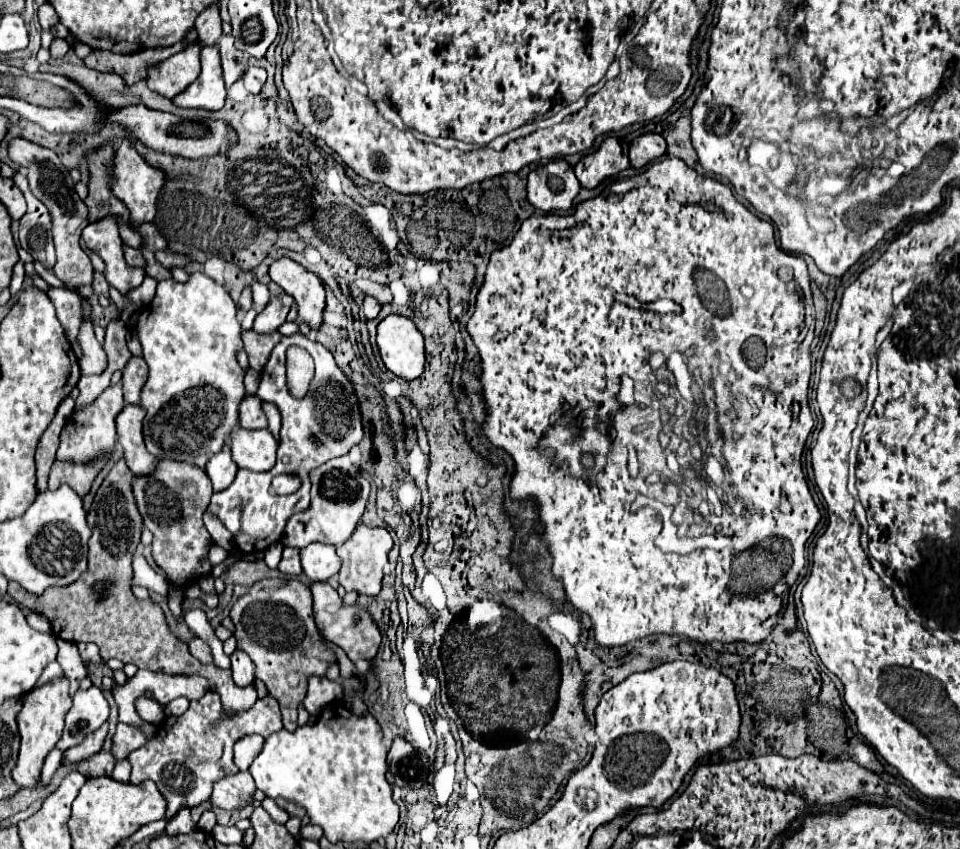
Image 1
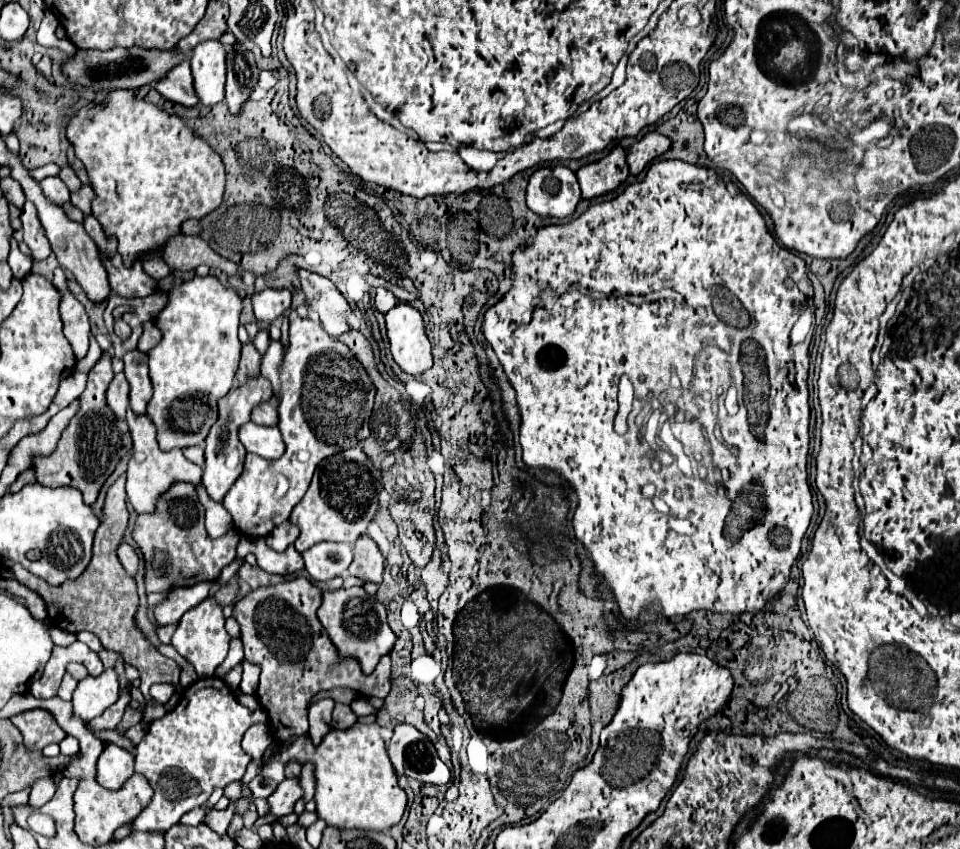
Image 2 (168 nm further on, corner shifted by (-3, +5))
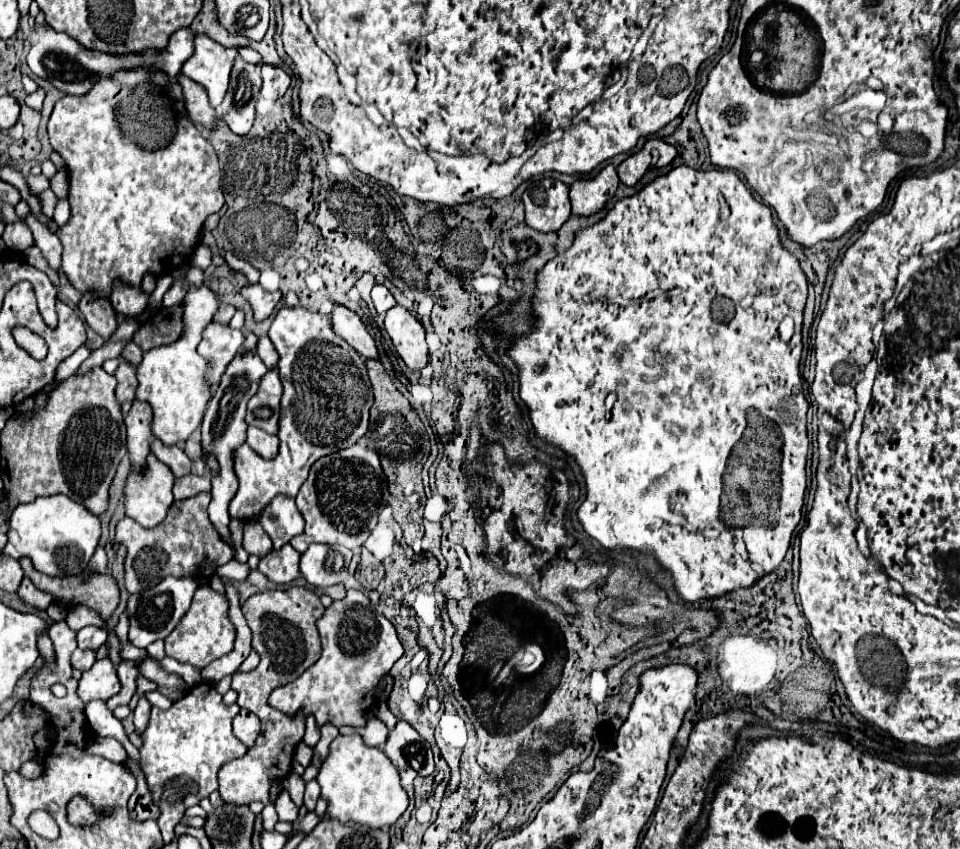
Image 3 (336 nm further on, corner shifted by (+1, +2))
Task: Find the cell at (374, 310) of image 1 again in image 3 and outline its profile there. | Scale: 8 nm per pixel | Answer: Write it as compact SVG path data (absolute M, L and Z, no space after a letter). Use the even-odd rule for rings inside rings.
M376 284L376 286L372 288L372 302L374 302L378 314L384 314L384 312L390 310L392 306L396 306L396 300L394 300L394 296L390 294L390 290L388 290L386 286L380 286L380 284Z

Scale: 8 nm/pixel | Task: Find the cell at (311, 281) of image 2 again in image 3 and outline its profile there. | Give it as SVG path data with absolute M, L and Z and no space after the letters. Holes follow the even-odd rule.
M338 306L338 310L332 312L332 324L334 332L338 332L350 346L354 346L358 354L370 360L380 360L374 338L368 334L364 322L354 312L344 306Z

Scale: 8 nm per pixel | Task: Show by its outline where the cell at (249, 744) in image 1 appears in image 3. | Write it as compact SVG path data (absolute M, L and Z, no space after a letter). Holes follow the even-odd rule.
M240 710L238 716L232 722L232 728L234 728L234 736L250 748L256 742L258 734L260 734L260 720L252 712Z

